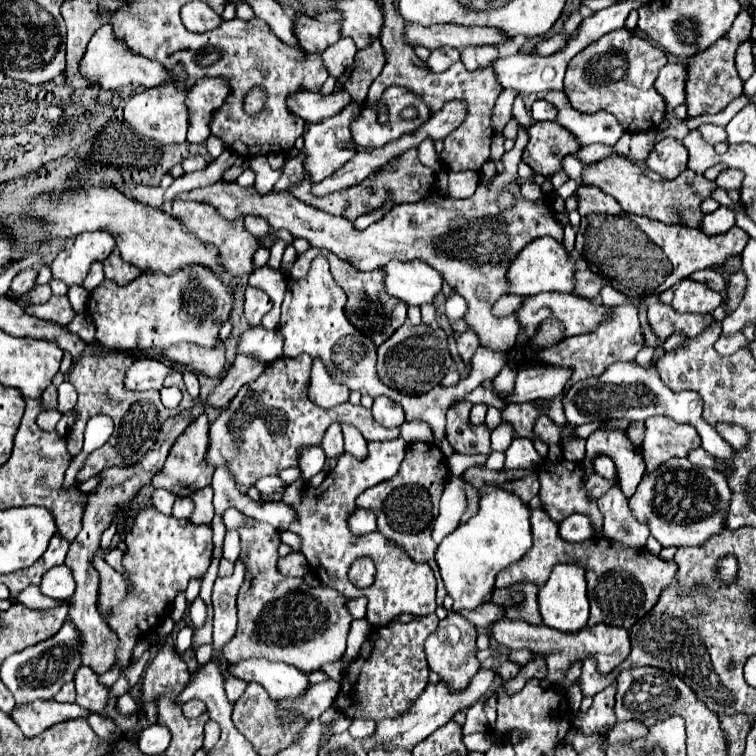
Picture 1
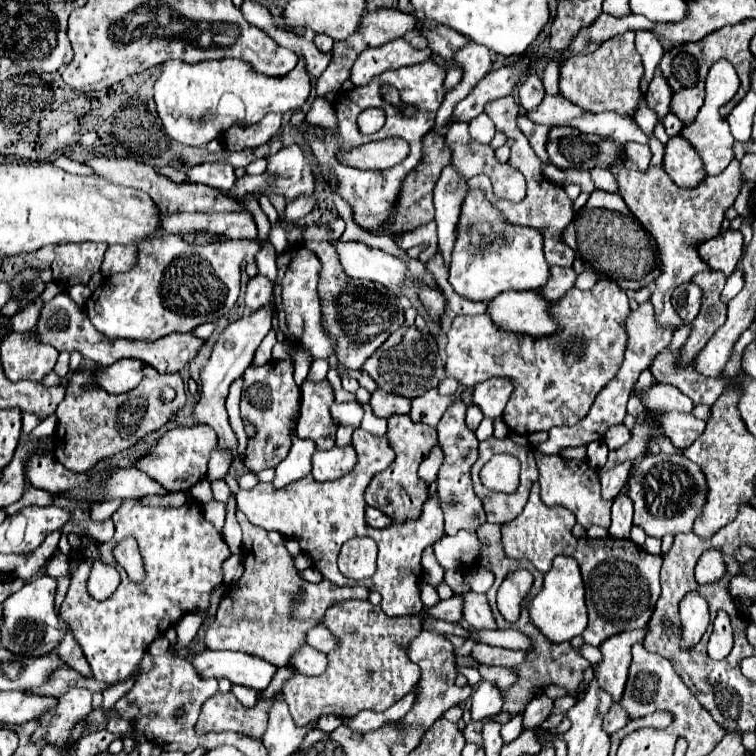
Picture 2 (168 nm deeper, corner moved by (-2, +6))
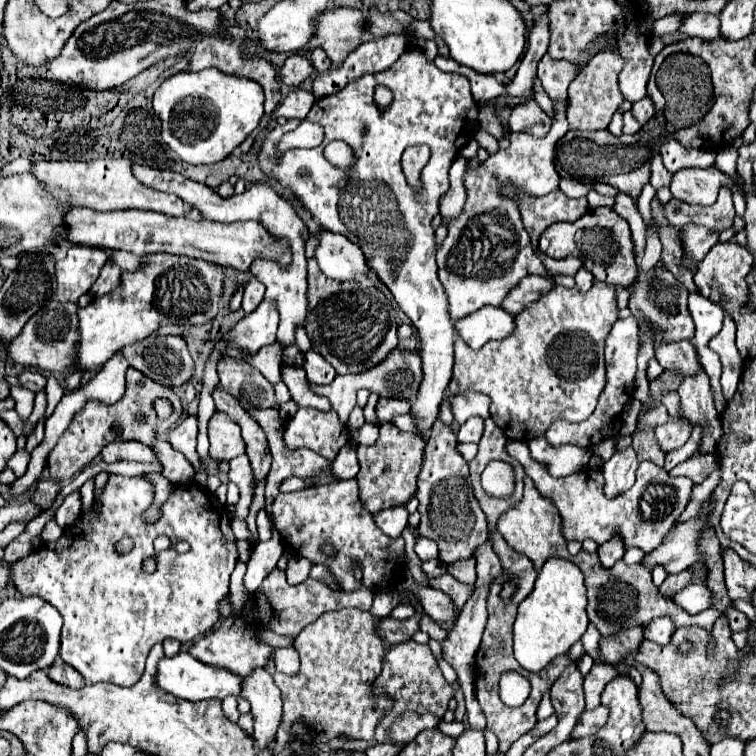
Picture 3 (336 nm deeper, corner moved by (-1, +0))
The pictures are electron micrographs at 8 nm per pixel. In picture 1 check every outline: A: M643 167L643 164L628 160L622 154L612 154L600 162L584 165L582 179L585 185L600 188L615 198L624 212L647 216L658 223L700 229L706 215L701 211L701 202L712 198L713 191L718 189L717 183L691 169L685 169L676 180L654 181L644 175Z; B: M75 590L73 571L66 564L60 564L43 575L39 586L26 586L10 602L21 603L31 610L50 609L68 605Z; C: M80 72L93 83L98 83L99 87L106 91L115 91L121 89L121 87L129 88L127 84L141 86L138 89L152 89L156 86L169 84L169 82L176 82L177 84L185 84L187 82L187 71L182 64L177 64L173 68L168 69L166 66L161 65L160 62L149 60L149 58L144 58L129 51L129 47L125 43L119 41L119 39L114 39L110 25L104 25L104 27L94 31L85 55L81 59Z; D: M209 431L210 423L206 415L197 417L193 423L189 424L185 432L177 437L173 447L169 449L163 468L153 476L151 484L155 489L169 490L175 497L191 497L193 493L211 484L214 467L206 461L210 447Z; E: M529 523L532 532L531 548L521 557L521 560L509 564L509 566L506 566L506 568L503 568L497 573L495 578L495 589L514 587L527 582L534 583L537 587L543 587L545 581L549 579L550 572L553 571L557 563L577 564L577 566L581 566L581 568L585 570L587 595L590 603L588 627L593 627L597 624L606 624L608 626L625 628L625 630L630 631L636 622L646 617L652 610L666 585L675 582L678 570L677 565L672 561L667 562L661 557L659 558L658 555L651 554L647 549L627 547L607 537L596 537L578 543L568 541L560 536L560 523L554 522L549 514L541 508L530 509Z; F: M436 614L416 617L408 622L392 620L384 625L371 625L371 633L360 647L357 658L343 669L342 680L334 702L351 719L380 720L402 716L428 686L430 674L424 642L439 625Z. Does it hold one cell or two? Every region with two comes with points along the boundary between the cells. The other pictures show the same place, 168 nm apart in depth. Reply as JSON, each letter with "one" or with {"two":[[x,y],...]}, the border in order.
{"A":"one","B":{"two":[[39,586],[38,589],[44,595],[68,601]]},"C":"one","D":"one","E":"one","F":"one"}

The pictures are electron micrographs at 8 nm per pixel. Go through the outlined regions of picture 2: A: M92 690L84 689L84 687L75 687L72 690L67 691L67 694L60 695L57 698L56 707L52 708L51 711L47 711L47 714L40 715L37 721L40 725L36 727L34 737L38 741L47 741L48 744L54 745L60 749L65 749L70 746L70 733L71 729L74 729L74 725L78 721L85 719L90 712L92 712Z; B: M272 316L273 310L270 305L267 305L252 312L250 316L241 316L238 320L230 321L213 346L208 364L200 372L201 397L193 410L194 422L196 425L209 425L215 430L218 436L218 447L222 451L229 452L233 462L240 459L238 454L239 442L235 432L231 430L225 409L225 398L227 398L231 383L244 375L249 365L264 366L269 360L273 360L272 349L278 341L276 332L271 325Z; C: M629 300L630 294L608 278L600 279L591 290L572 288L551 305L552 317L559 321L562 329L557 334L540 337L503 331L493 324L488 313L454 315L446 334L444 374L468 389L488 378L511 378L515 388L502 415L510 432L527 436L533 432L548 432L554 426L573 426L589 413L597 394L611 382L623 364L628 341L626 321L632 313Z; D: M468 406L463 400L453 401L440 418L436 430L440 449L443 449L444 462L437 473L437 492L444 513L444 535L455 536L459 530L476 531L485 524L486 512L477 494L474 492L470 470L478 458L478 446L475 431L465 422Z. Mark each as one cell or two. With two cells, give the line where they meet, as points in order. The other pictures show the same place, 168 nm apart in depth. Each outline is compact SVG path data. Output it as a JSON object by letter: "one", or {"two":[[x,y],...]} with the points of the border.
{"A":"one","B":{"two":[[272,328],[254,350],[250,361],[252,364]]},"C":"one","D":"one"}

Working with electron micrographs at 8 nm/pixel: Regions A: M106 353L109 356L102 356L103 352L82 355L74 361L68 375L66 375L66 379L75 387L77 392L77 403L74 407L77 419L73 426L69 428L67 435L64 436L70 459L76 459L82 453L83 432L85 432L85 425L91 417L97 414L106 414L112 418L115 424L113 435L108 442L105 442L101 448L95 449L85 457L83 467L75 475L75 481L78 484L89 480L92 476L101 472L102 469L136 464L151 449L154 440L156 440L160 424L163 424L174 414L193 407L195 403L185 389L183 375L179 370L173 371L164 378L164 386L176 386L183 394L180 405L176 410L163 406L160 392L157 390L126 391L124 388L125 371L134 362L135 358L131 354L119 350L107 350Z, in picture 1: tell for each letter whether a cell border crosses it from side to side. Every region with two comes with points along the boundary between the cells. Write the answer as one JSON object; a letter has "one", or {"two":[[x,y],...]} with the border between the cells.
{"A":"one"}

